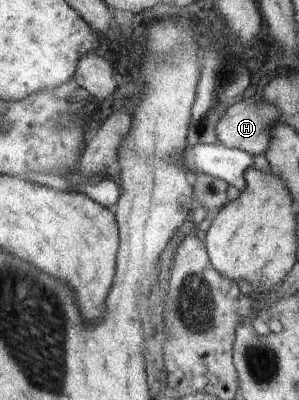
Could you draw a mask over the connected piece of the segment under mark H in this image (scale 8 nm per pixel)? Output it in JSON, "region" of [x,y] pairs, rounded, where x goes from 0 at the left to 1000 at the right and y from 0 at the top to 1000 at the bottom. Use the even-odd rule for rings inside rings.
{"region":[[[799,248],[783,260],[773,260],[732,298],[732,308],[722,313],[726,358],[759,368],[759,373],[803,373],[833,383],[839,393],[886,385],[900,353],[906,353],[906,313],[920,303],[933,300],[933,278],[913,268],[913,263],[886,263],[880,253],[836,260],[839,253],[823,248]]]}

